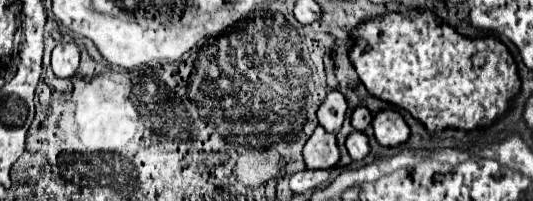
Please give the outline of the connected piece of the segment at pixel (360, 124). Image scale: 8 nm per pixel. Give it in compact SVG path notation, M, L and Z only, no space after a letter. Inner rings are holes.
M358 107L354 113L352 113L352 127L354 129L366 129L370 127L372 123L372 113L366 109L366 107Z

